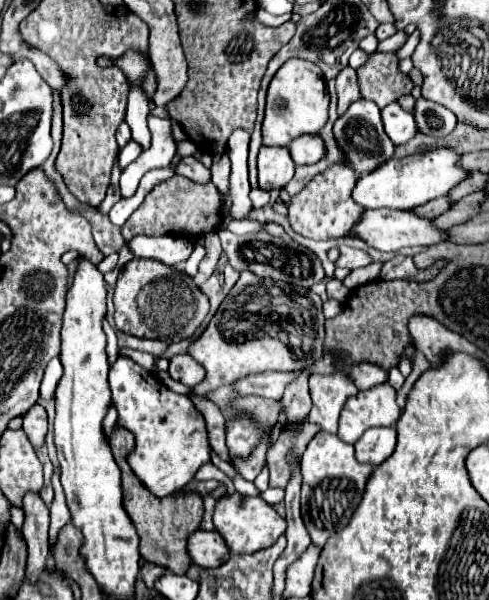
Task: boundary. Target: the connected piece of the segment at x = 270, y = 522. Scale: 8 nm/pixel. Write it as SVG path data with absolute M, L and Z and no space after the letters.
M239 493L231 497L221 497L215 507L215 529L223 535L225 543L229 545L231 553L235 555L251 555L257 553L259 549L267 549L275 545L275 541L285 533L287 521L261 497L243 497Z

